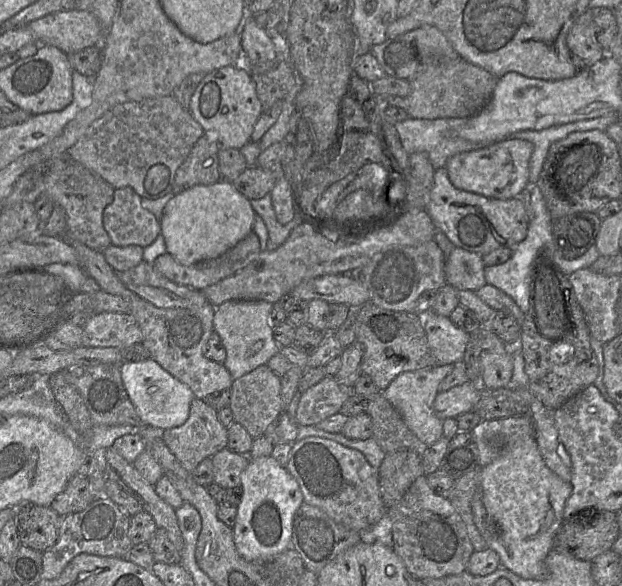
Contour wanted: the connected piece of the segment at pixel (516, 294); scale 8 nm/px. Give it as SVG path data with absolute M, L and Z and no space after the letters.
M536 185L530 186L530 191L533 217L529 221L528 232L525 239L513 248L511 257L505 263L495 266L486 266L484 270L486 283L509 295L524 314L529 309L533 263L540 254L552 259L558 269L566 276L569 276L579 269L589 268L600 256L598 249L593 245L577 259L568 260L564 258L553 238L552 220L550 219L550 215L539 188Z

